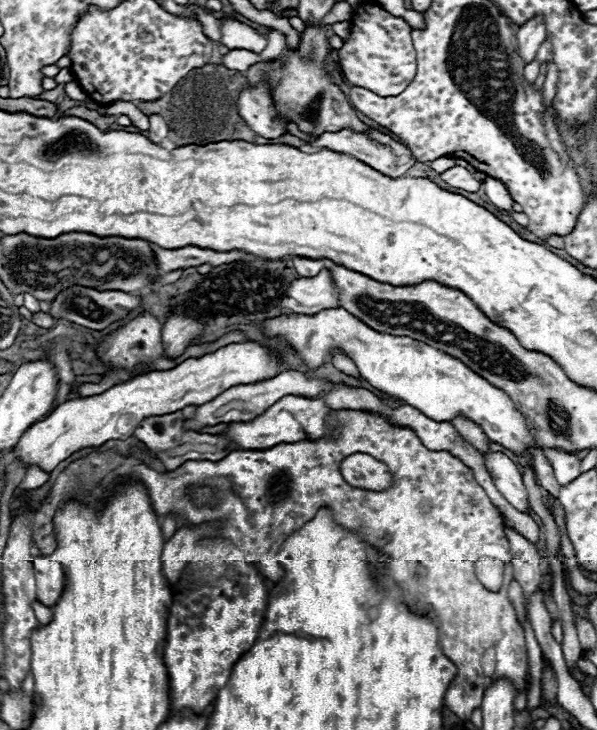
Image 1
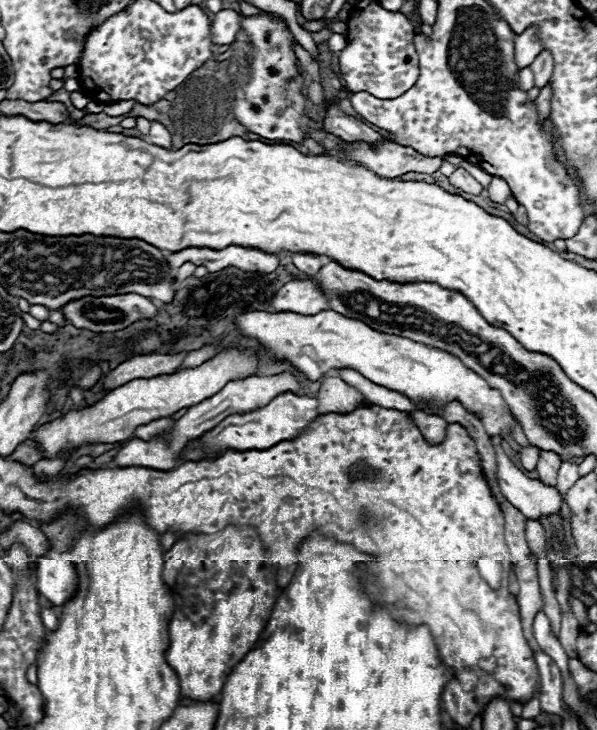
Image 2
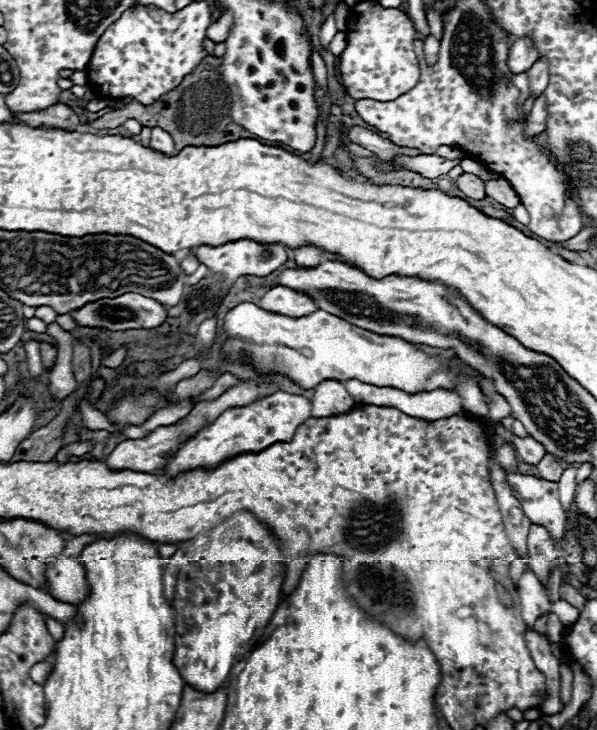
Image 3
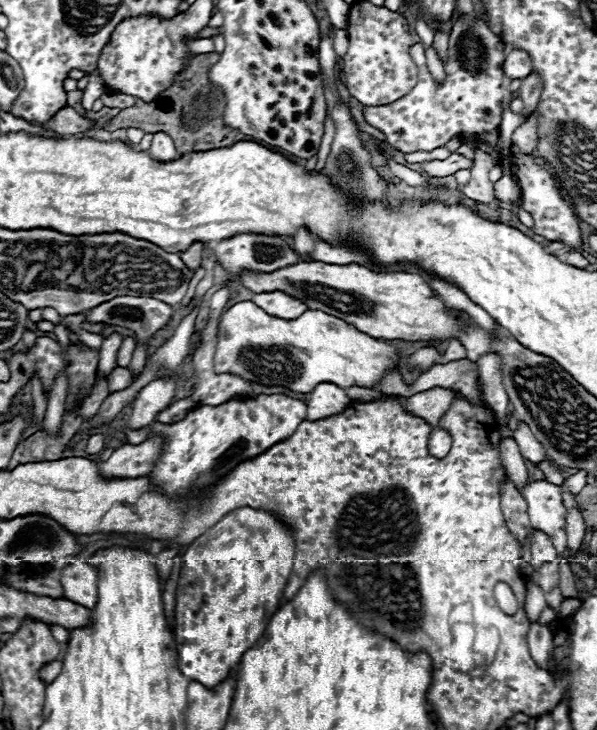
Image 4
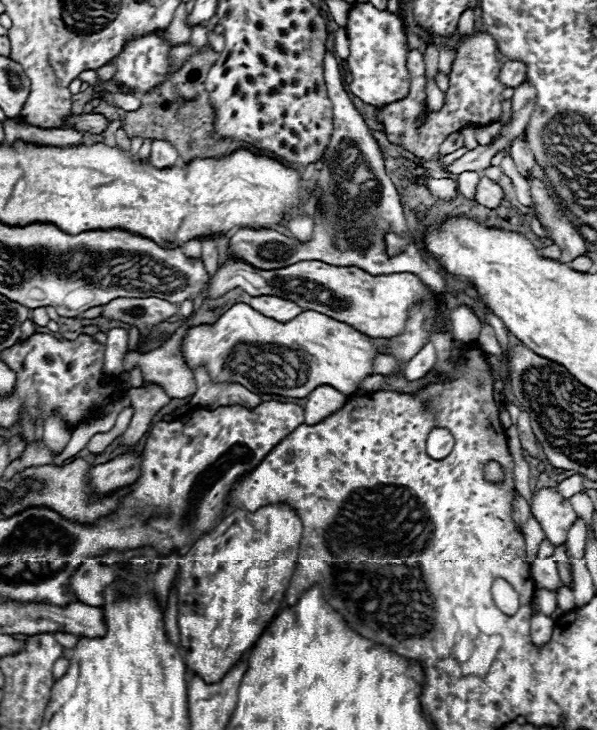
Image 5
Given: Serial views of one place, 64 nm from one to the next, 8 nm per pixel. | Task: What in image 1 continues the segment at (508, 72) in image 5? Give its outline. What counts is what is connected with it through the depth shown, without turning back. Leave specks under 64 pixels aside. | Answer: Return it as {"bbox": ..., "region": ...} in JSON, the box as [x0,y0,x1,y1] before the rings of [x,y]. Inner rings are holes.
{"bbox":[516,16,544,64],"region":[[[536,16],[536,20],[528,20],[528,24],[520,26],[516,32],[518,38],[518,54],[520,58],[528,64],[534,60],[540,44],[544,42],[544,22],[540,20],[540,16]]]}

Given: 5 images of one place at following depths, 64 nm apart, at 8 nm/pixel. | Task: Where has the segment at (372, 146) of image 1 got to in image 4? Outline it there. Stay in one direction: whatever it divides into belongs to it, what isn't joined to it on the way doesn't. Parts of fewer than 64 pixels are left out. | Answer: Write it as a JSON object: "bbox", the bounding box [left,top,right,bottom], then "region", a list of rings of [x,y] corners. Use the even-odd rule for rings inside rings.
{"bbox":[424,154,474,176],"region":[[[452,154],[446,160],[434,160],[434,162],[424,162],[424,170],[432,176],[450,176],[458,170],[470,170],[474,168],[474,160],[460,156],[460,154]]]}

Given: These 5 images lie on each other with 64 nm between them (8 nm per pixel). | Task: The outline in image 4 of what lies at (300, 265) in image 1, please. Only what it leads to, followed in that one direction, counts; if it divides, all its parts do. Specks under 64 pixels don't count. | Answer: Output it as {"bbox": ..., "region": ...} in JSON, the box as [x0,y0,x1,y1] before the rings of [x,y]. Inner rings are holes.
{"bbox":[294,226,314,256],"region":[[[306,226],[298,228],[298,232],[296,232],[296,236],[294,236],[294,248],[296,248],[302,256],[306,256],[308,252],[312,252],[312,248],[314,248],[314,238],[312,238],[312,234],[310,234],[310,230],[308,230]]]}

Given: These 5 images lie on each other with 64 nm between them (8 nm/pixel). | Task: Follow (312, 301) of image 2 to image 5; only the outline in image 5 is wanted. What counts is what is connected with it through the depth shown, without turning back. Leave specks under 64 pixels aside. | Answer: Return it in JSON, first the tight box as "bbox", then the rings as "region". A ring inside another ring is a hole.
{"bbox":[244,296,302,322],"region":[[[246,296],[244,302],[250,304],[254,310],[258,310],[260,314],[270,316],[280,322],[288,322],[302,312],[302,308],[298,304],[292,304],[290,300],[284,300],[278,296],[254,296],[254,298]]]}

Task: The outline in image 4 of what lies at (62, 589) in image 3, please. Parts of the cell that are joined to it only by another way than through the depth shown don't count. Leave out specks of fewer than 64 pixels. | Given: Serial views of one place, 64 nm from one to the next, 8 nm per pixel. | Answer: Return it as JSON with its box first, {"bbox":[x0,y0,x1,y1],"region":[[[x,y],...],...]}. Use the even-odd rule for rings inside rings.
{"bbox":[60,562,98,608],"region":[[[74,562],[64,568],[64,576],[60,578],[64,584],[64,598],[72,600],[76,604],[82,604],[86,608],[94,608],[98,602],[98,572],[94,566],[86,562]]]}

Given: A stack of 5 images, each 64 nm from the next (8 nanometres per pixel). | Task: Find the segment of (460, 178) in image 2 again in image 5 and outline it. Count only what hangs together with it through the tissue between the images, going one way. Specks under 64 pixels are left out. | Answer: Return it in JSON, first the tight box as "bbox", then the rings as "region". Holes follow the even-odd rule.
{"bbox":[476,178,506,208],"region":[[[480,178],[480,184],[476,188],[476,200],[486,206],[486,208],[498,208],[502,204],[502,200],[506,198],[504,188],[500,184],[496,184],[494,180],[488,178]]]}

